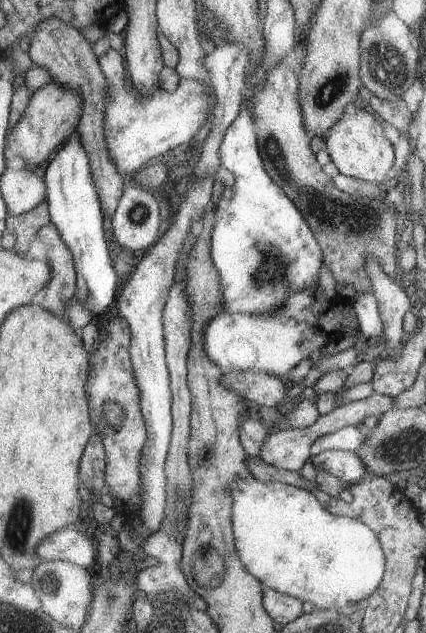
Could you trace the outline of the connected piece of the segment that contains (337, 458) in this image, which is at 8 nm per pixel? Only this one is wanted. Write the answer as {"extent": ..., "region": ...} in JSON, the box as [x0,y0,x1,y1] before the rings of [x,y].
{"extent":[310,450,368,486],"region":[[[326,450],[312,456],[310,461],[316,469],[335,475],[347,486],[357,483],[368,472],[360,455],[350,450]]]}

